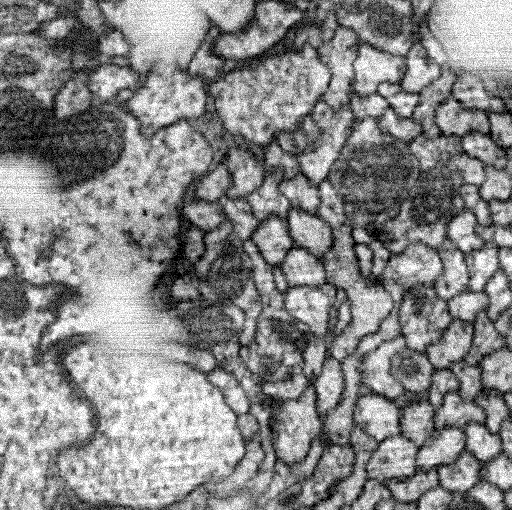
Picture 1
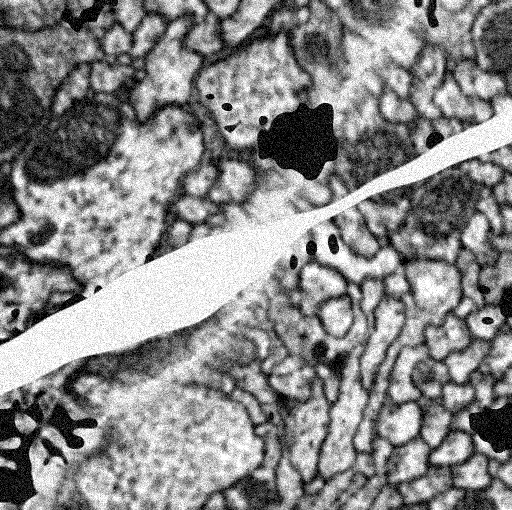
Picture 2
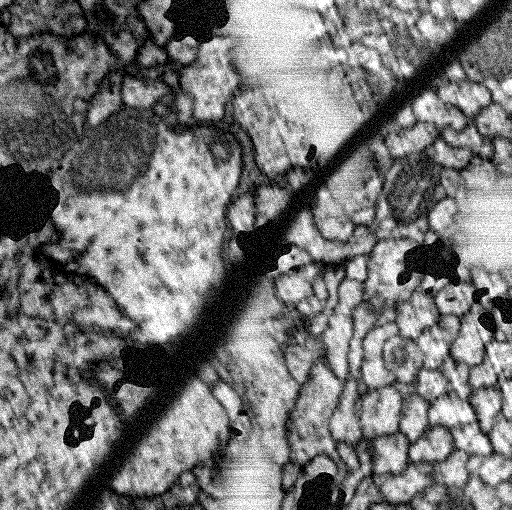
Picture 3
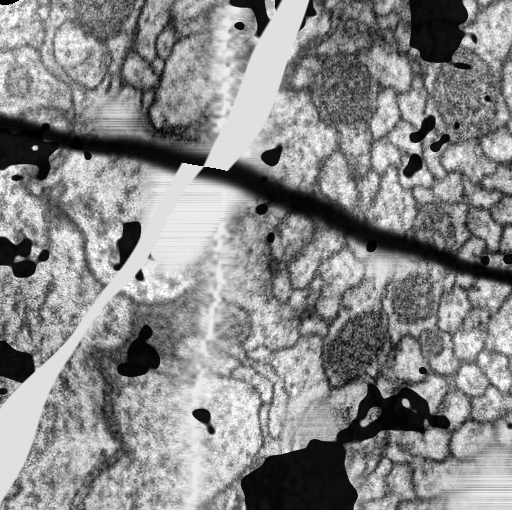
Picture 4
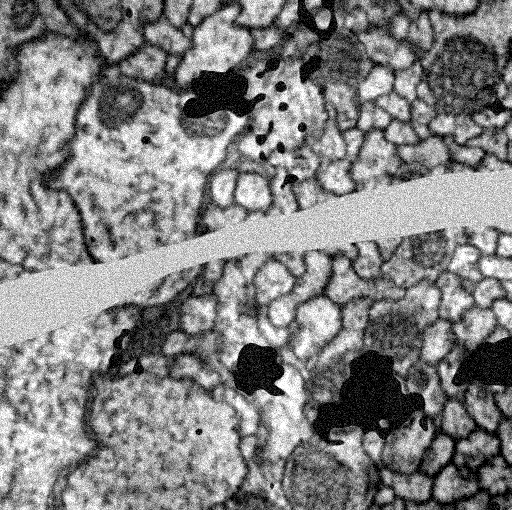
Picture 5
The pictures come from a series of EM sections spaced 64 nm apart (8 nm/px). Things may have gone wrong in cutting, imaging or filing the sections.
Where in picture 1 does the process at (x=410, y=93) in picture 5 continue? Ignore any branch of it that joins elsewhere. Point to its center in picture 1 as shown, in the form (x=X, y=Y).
(x=422, y=71)

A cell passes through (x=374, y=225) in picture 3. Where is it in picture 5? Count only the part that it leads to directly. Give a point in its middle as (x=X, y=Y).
(x=424, y=256)

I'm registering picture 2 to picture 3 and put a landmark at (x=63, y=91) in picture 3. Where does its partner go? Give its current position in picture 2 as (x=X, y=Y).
(x=38, y=77)

